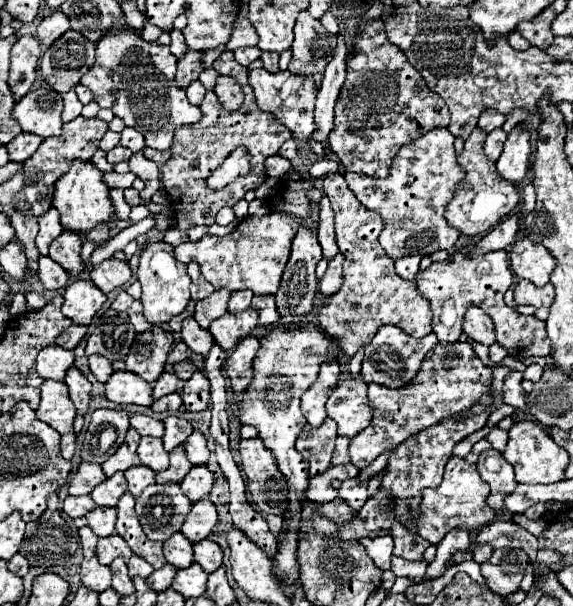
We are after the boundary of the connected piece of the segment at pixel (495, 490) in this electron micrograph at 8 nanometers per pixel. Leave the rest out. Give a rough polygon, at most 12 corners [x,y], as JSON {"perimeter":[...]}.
{"perimeter":[[489,449],[477,461],[487,497],[503,511],[505,497],[517,487],[513,467],[499,451]]}

